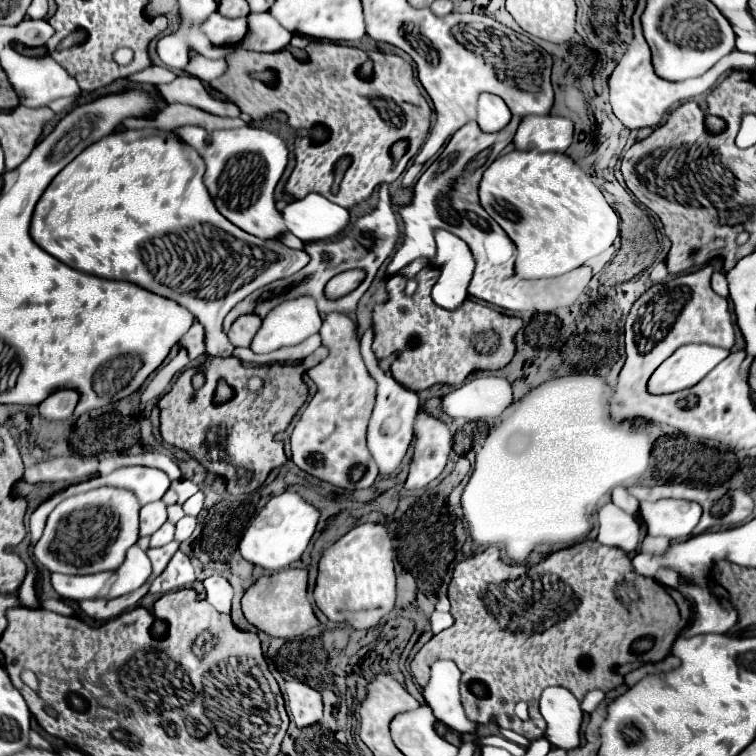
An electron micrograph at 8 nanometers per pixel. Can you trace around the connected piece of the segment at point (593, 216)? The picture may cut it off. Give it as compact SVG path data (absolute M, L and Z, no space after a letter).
M511 151L497 157L483 173L479 197L483 209L515 243L515 273L523 279L563 275L603 253L619 235L617 213L565 153Z

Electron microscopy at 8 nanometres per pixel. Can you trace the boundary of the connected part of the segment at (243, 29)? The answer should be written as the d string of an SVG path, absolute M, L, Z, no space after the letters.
M217 11L211 13L203 23L201 31L209 37L213 45L237 45L247 33L247 19L225 19Z

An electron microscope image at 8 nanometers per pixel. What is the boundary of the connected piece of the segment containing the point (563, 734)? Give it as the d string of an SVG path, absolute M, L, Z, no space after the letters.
M547 687L539 699L541 715L547 721L545 737L561 749L579 747L583 711L579 699L565 687Z

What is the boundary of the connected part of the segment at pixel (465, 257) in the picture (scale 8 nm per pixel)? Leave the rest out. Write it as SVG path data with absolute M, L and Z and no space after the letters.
M435 229L437 261L441 277L433 287L433 301L443 309L457 309L469 295L467 287L473 277L475 259L467 243L445 229Z

